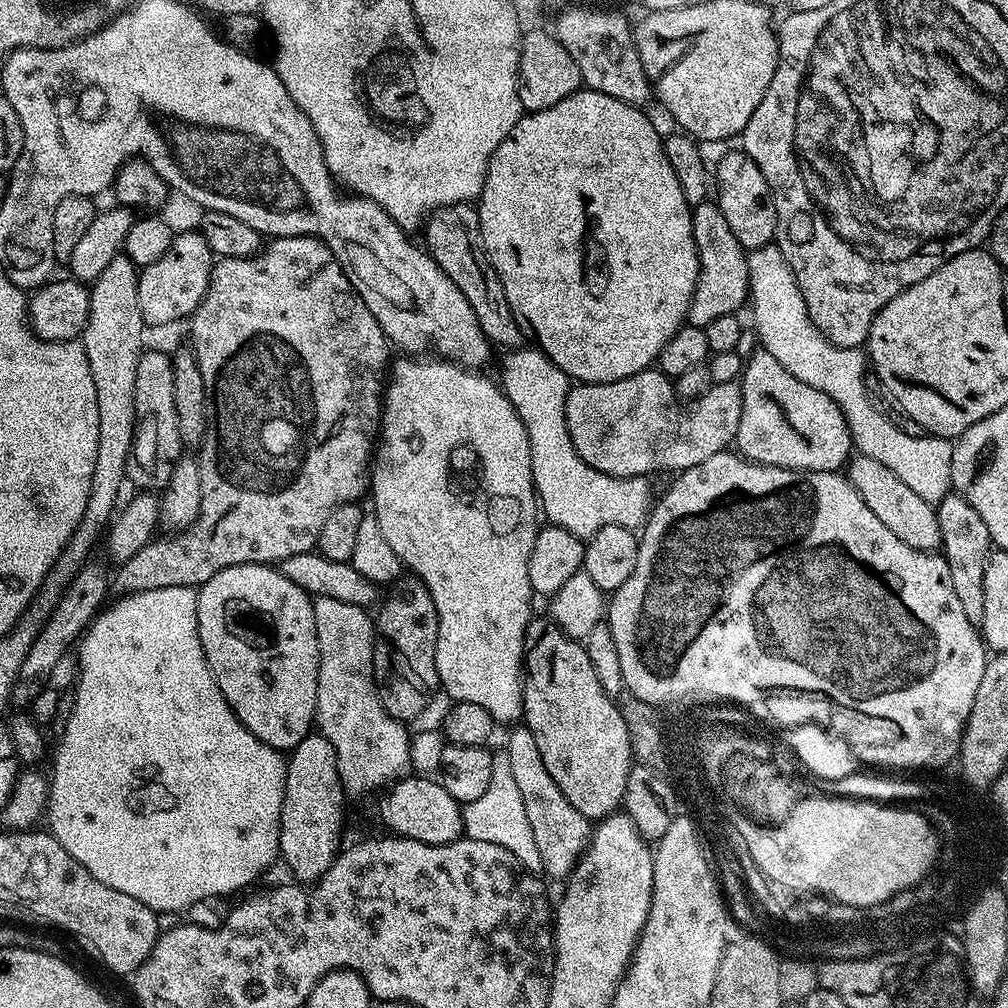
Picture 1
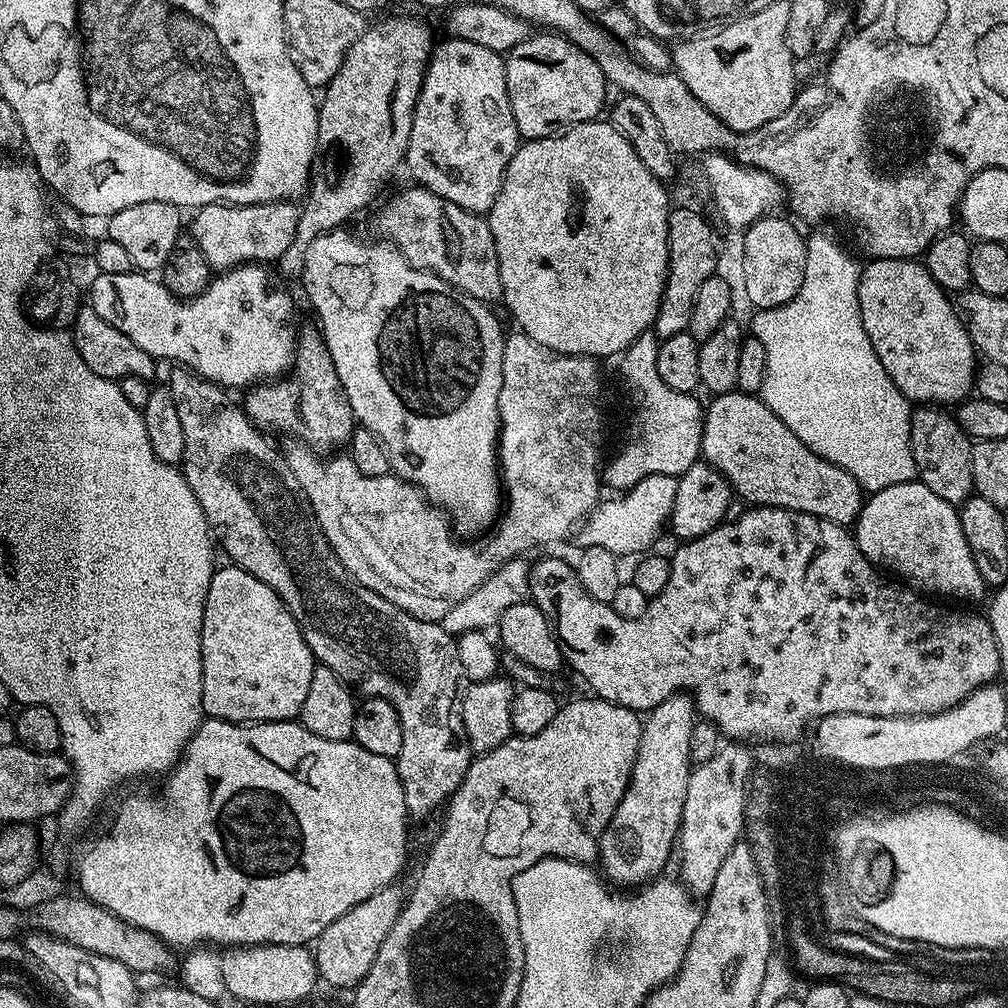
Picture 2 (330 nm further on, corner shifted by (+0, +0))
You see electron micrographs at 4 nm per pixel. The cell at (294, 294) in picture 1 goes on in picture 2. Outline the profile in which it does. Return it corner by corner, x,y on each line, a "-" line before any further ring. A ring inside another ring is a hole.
312,326
299,333
294,361
295,372
296,376
277,378
247,389
245,396
248,397
242,400
244,413
257,428
269,433
285,432
288,436
301,436
304,439
301,441
320,450
343,449
351,440
357,423
319,327

